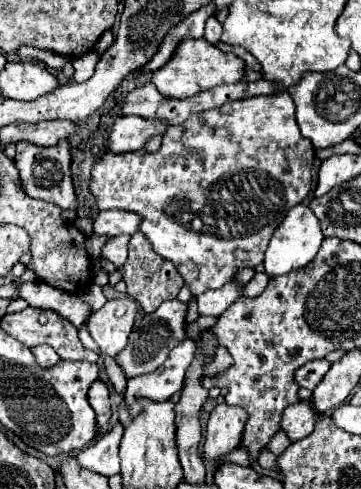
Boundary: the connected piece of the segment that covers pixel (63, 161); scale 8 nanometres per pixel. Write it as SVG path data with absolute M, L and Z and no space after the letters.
M68 140L58 142L56 146L44 148L44 146L36 146L32 142L18 142L18 154L16 154L16 168L20 174L20 184L22 190L30 196L30 198L38 198L38 200L46 200L52 202L60 208L66 210L76 210L78 208L78 200L74 194L74 184L72 184L72 174L70 174L70 166L72 166L72 146Z

